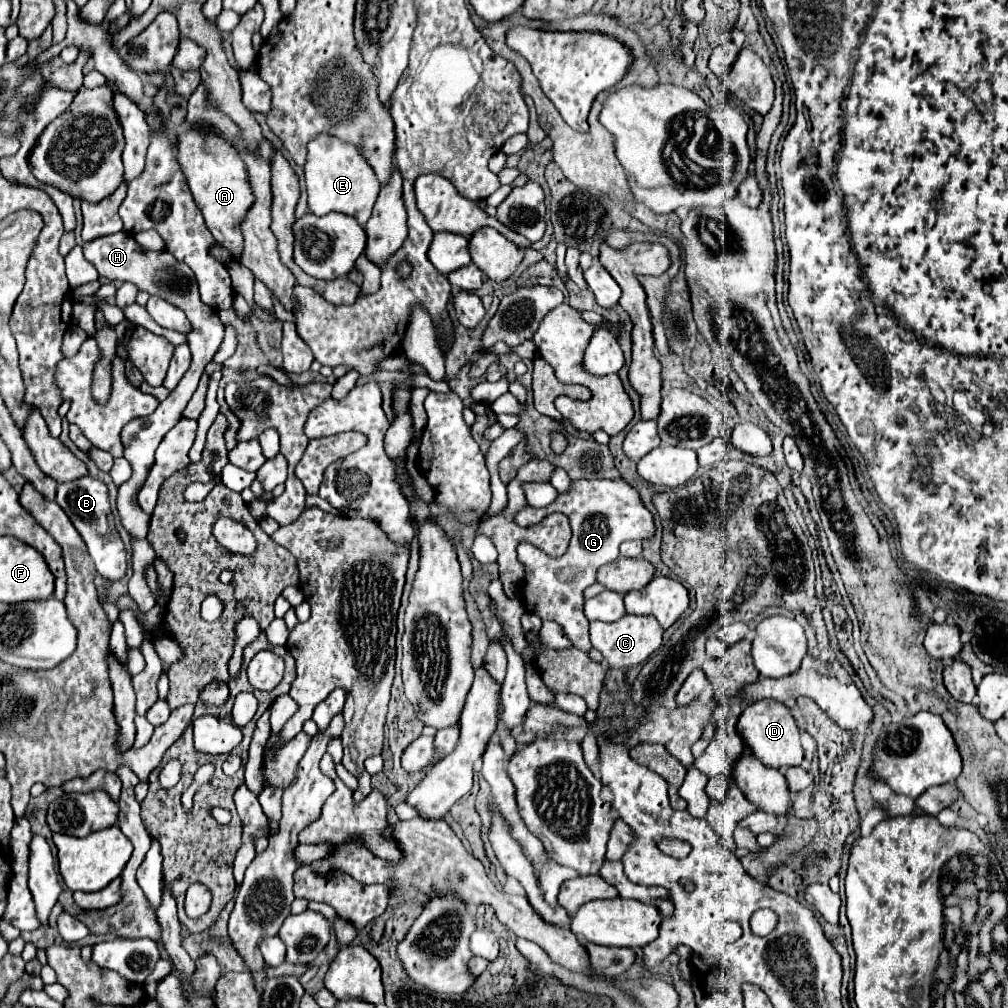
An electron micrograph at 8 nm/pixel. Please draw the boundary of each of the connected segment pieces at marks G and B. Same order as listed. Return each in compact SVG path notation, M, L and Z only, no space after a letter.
M572 481L572 491L558 495L558 499L546 509L526 507L516 515L520 527L532 527L540 523L550 513L564 513L572 527L572 541L568 551L562 557L550 557L532 543L520 543L517 557L526 565L526 583L524 583L524 605L530 613L536 613L540 619L556 621L572 645L580 651L590 651L588 639L588 619L584 615L584 589L596 583L596 571L612 563L618 557L618 547L626 539L648 539L654 535L652 513L642 505L640 495L626 481Z
M86 475L86 477L80 477L78 481L68 481L68 483L58 485L56 503L66 511L72 525L78 529L80 537L84 539L88 555L92 557L92 561L96 565L96 571L102 573L102 577L106 577L110 581L120 581L122 577L126 577L128 557L126 557L126 549L120 539L120 533L116 531L114 521L112 521L108 487L102 481Z

